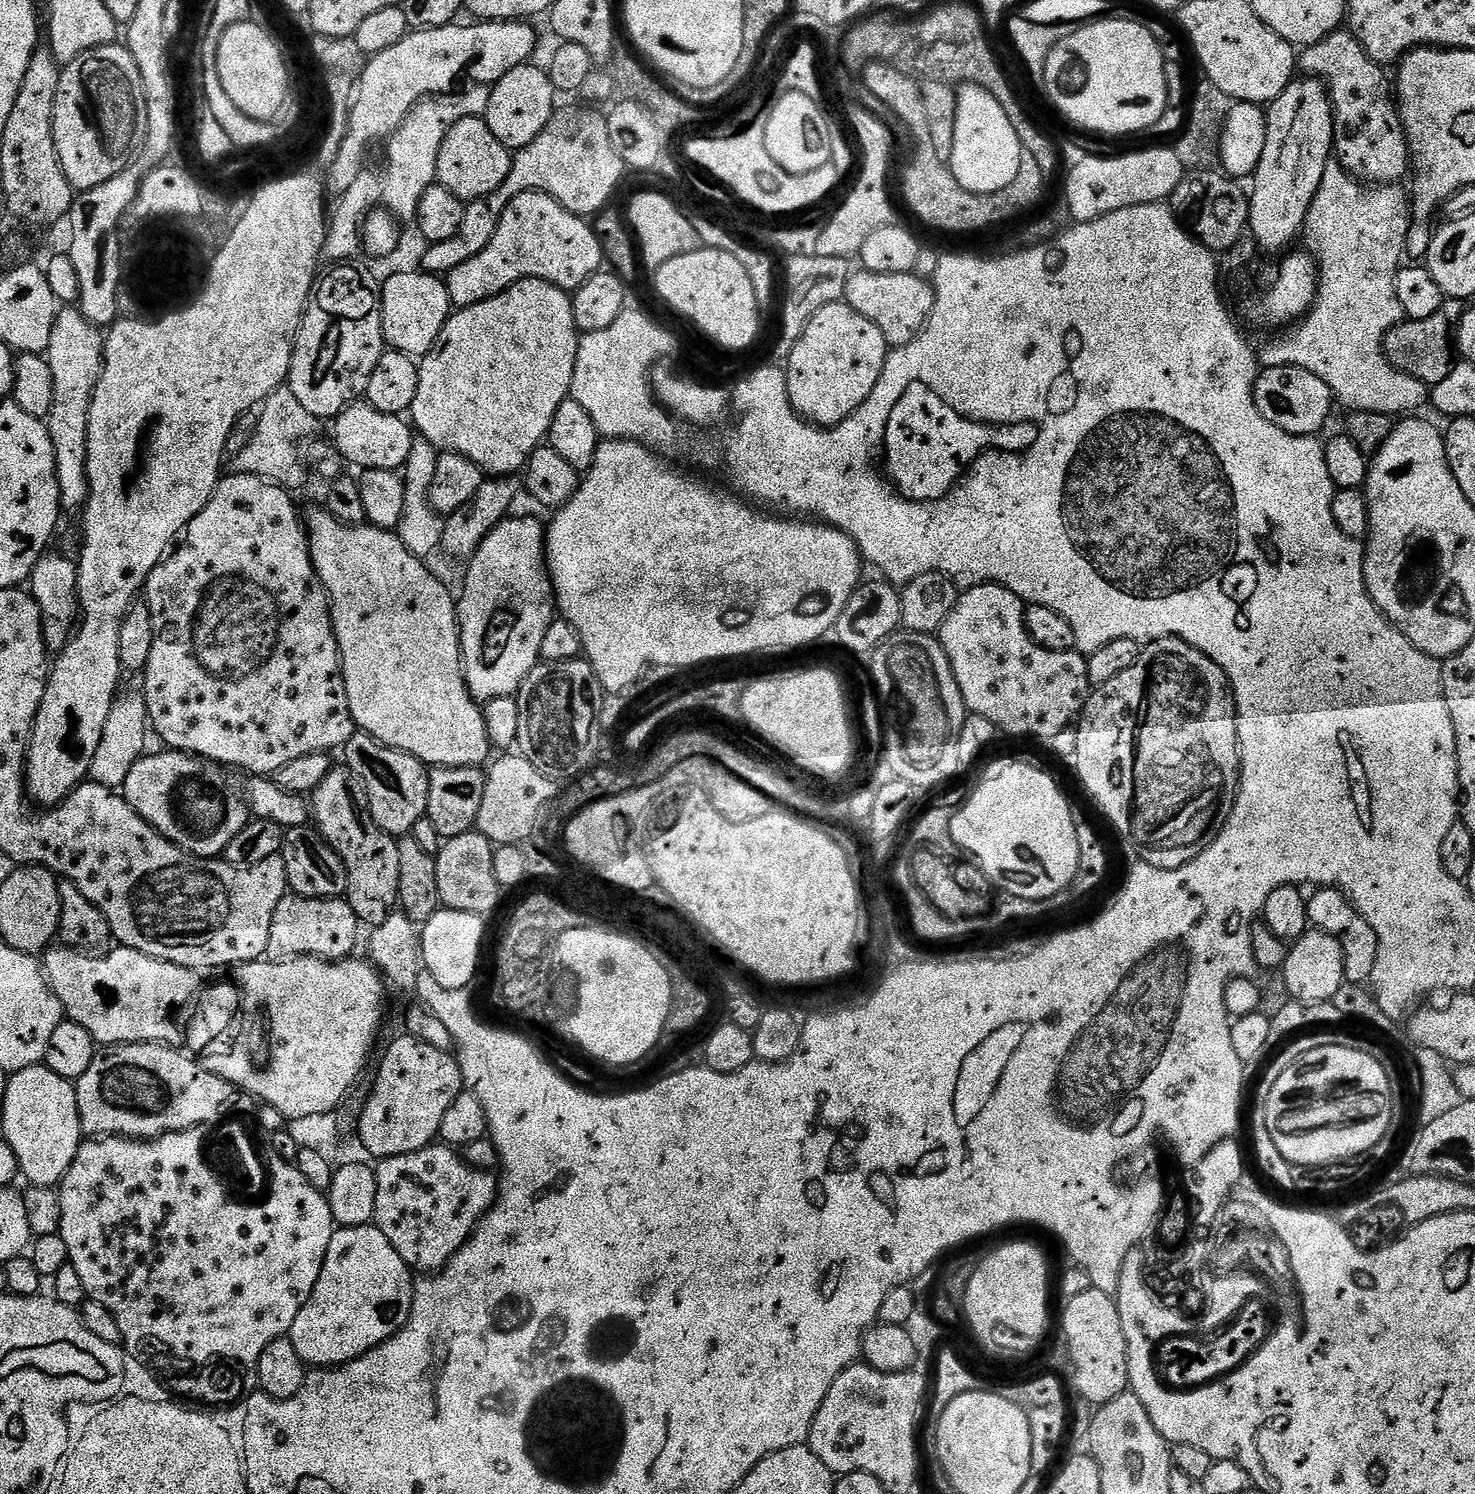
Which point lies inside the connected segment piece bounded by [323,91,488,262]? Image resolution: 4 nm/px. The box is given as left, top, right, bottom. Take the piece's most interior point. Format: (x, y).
(413, 150)

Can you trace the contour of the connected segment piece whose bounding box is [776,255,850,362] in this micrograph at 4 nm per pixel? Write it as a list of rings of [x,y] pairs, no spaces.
[[[790,256],[787,257],[788,269],[782,272],[782,276],[788,279],[788,289],[783,289],[784,313],[780,316],[780,337],[776,340],[777,361],[787,361],[789,354],[798,346],[798,338],[806,330],[810,318],[818,314],[831,304],[839,304],[844,299],[846,282],[850,275],[848,260],[842,258],[822,258],[821,256]]]

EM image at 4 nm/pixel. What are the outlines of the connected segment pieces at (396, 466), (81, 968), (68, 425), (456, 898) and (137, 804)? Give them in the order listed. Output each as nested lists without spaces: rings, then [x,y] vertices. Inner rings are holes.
[[[357,402],[338,413],[332,426],[331,439],[337,450],[345,461],[351,467],[353,464],[357,470],[396,472],[403,469],[410,458],[414,428],[403,415],[382,414],[382,410],[374,410],[372,404]]]
[[[52,946],[43,953],[42,963],[44,975],[48,978],[52,993],[56,995],[58,1002],[62,1002],[65,1017],[78,1026],[82,1026],[82,1030],[90,1030],[90,1034],[100,1046],[179,1045],[182,1040],[182,1028],[180,1024],[176,1025],[176,1020],[172,1015],[175,1014],[176,1008],[182,1007],[183,1004],[191,1005],[202,988],[201,973],[197,969],[171,964],[123,946],[113,947],[107,954],[89,954],[78,952],[75,948]]]
[[[64,306],[57,311],[54,330],[50,330],[50,346],[46,353],[50,374],[54,374],[54,406],[46,423],[50,442],[54,442],[56,473],[60,487],[60,506],[65,513],[79,513],[88,503],[88,423],[90,422],[92,395],[104,369],[104,342],[105,337],[102,335],[101,329],[86,319],[79,307]]]
[[[479,830],[444,840],[435,857],[438,894],[443,907],[487,917],[488,912],[499,906],[502,890],[498,886],[498,878],[494,878],[494,845]]]
[[[160,751],[164,752],[156,752],[153,756],[144,754],[133,763],[122,787],[124,799],[151,828],[158,830],[158,834],[162,834],[183,852],[201,858],[219,857],[226,850],[226,846],[230,846],[234,834],[238,834],[238,830],[248,825],[250,813],[243,795],[237,789],[236,792],[232,789],[227,776],[229,773],[214,761],[204,760],[190,752]]]

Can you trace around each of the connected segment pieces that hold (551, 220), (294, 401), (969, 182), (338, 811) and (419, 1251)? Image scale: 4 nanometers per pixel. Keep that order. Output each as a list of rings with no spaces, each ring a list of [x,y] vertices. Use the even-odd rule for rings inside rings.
[[[527,192],[518,194],[518,198],[508,203],[490,238],[490,246],[486,246],[482,254],[470,258],[470,262],[462,262],[462,266],[447,273],[446,283],[453,305],[462,309],[494,298],[520,280],[545,280],[571,294],[581,288],[595,272],[601,271],[604,263],[604,252],[596,237],[596,229],[585,217],[575,216],[544,192]]]
[[[281,386],[264,401],[259,418],[250,446],[234,457],[235,471],[249,472],[251,476],[262,476],[282,488],[297,490],[310,477],[310,468],[302,449],[315,437],[312,435],[318,427],[316,417],[309,414],[298,398],[294,398],[291,388]]]
[[[961,84],[955,91],[957,112],[952,119],[952,173],[958,186],[970,190],[975,196],[994,196],[1006,190],[1006,186],[1016,184],[1018,170],[1026,162],[1026,153],[1013,123],[1006,116],[1006,110],[998,102],[998,98],[994,98],[994,94],[977,84]]]
[[[344,766],[333,767],[310,796],[310,816],[320,837],[342,858],[348,875],[346,899],[361,925],[386,922],[397,907],[398,843],[374,822],[364,786]],[[316,820],[316,821],[315,821]]]
[[[443,1142],[410,1154],[386,1156],[377,1164],[378,1195],[372,1219],[408,1267],[420,1274],[435,1274],[446,1267],[496,1203],[497,1177],[470,1166],[457,1149]]]

